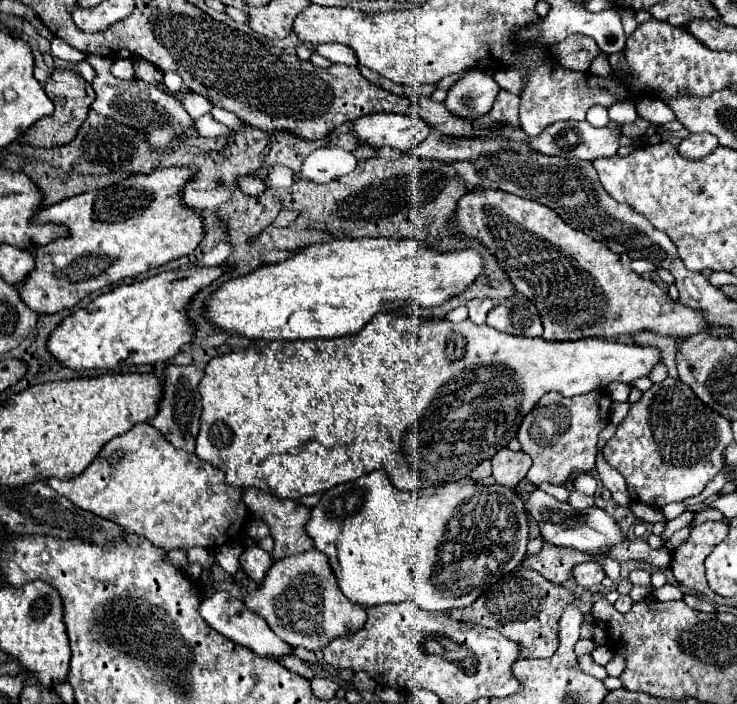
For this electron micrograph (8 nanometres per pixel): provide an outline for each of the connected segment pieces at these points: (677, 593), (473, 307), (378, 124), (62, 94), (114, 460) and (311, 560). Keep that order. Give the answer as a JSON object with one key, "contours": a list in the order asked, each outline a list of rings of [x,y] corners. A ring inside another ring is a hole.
{"contours":[[[[665,584],[665,586],[661,586],[661,588],[657,588],[657,590],[653,590],[653,596],[661,602],[667,602],[667,600],[679,600],[679,598],[683,598],[683,592],[681,592],[681,588],[679,586],[673,586],[673,584]]],[[[475,298],[467,302],[469,308],[469,320],[473,320],[475,324],[483,324],[487,312],[495,306],[495,302],[491,298]]],[[[401,114],[363,116],[353,124],[353,134],[361,146],[371,146],[375,150],[393,148],[401,154],[409,154],[431,132],[421,118],[405,118]]],[[[55,68],[51,78],[53,78],[53,84],[45,86],[45,94],[55,104],[55,112],[53,112],[53,116],[47,116],[41,122],[37,122],[37,126],[31,126],[31,130],[25,130],[25,134],[21,138],[21,144],[25,144],[25,146],[53,148],[53,146],[63,146],[63,144],[73,142],[73,138],[77,136],[81,124],[87,118],[89,106],[93,104],[93,88],[77,72]]],[[[149,422],[135,424],[127,434],[109,440],[103,446],[101,454],[85,468],[83,474],[71,480],[47,480],[47,484],[57,494],[69,498],[75,506],[101,518],[113,520],[129,532],[141,534],[153,546],[159,546],[163,550],[189,550],[195,546],[217,550],[221,546],[239,542],[239,532],[243,534],[249,522],[249,510],[243,504],[243,490],[225,484],[225,474],[213,464],[197,458],[197,454],[189,454],[181,448],[175,448]]],[[[315,548],[273,562],[263,586],[249,592],[245,596],[245,604],[249,610],[261,614],[283,642],[303,646],[311,652],[321,650],[331,642],[331,638],[359,630],[367,620],[365,608],[347,602],[343,592],[339,592],[329,558]]]]}

